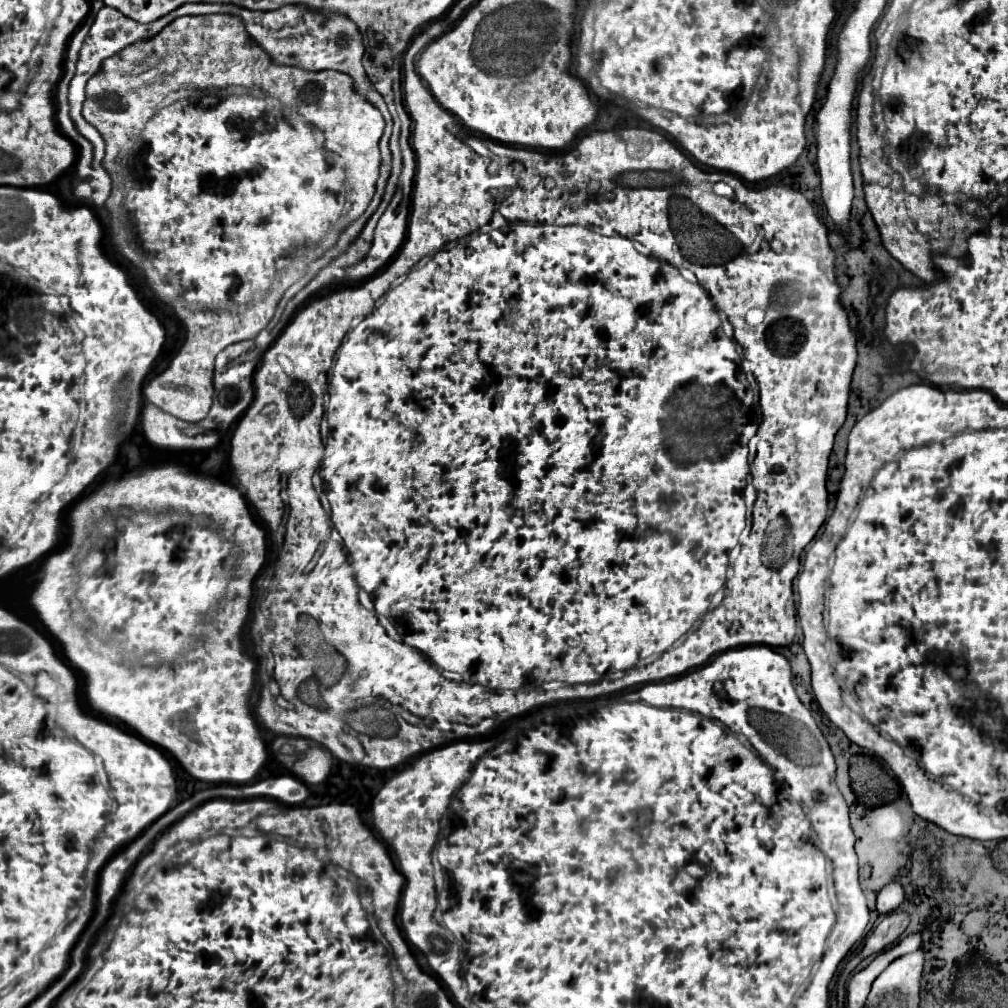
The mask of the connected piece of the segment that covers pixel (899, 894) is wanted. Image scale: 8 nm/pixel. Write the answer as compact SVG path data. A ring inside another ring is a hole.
M887 883L877 895L877 911L887 913L897 909L905 899L905 891L901 883Z

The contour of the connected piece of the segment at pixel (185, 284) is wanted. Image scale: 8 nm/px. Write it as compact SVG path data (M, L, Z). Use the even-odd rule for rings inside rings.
M187 15L187 17L179 17L179 19L175 19L175 21L171 21L167 27L163 27L163 31L161 33L157 33L155 37L151 37L151 39L141 39L141 41L135 41L135 43L131 43L129 47L125 47L125 49L121 49L117 55L113 55L113 57L109 57L109 59L105 59L103 63L101 63L101 69L87 81L87 87L85 87L85 103L83 103L83 117L101 133L101 137L103 137L103 141L105 141L105 157L102 161L102 166L110 175L113 181L113 189L123 189L123 205L125 205L125 209L129 211L129 215L135 219L134 223L134 233L132 226L128 230L125 231L125 227L121 227L123 221L118 220L110 220L110 227L112 231L113 237L111 237L111 241L113 241L113 245L115 247L119 247L119 251L123 254L123 257L127 259L129 263L131 263L134 267L139 269L141 274L143 275L146 283L150 287L150 289L155 294L155 297L158 301L163 303L164 305L167 303L167 307L173 311L175 308L175 316L179 321L181 321L181 325L185 327L185 343L183 343L183 347L179 349L179 353L169 361L169 365L167 365L167 369L165 371L161 371L159 375L155 375L145 387L143 387L143 397L147 399L147 401L151 401L153 405L157 405L159 409L163 409L163 411L167 411L167 413L171 413L173 417L177 417L177 419L183 419L183 421L189 421L189 423L195 423L195 421L201 421L201 419L205 419L207 417L207 413L209 413L209 409L211 409L211 405L213 405L213 393L215 393L215 387L213 387L213 375L215 375L215 357L227 347L227 345L233 345L233 343L239 343L239 341L249 341L249 339L255 339L267 325L269 325L269 321L271 321L271 317L273 317L273 311L277 309L277 303L281 301L285 291L293 285L293 283L297 283L303 275L305 275L305 271L307 271L307 267L309 267L309 263L311 261L315 261L315 259L319 259L321 257L321 253L323 253L323 245L325 245L325 251L327 249L331 249L331 247L335 247L335 243L337 243L337 237L349 227L349 223L341 223L341 219L345 221L345 215L349 215L349 211L353 211L353 215L357 215L357 211L363 211L367 209L376 188L377 179L379 179L379 169L381 169L381 153L379 153L379 139L381 139L381 135L383 135L383 131L385 128L385 121L383 117L381 117L381 111L377 109L377 107L373 107L365 97L361 97L357 91L355 91L355 87L353 87L353 79L349 79L349 75L345 75L345 73L339 73L339 71L305 71L305 69L297 69L297 67L285 67L285 65L277 65L271 57L269 57L269 53L263 49L263 47L259 47L257 43L253 43L253 39L249 37L249 33L245 31L245 25L243 25L243 21L239 19L239 17L235 17L235 15ZM285 269L285 275L281 275L281 283L277 283L277 287L271 291L271 287L273 287L273 283L275 283L275 279L277 279L277 275L281 273Z

